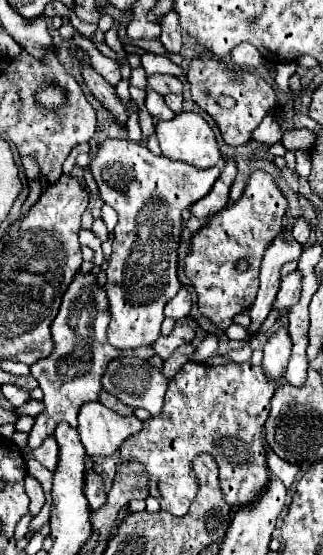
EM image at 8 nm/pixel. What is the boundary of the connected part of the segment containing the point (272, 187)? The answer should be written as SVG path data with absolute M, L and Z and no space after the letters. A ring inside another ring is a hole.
M253 171L251 179L243 191L243 195L225 211L219 211L205 227L201 227L197 233L191 237L191 245L185 255L185 277L193 285L197 293L197 307L203 317L207 317L217 329L225 331L231 323L233 317L247 311L253 305L253 299L257 295L259 287L259 269L263 261L265 249L275 241L275 237L281 233L283 225L283 215L287 211L287 199L279 191L277 183L267 171ZM245 259L249 263L247 271L237 271L237 263Z

